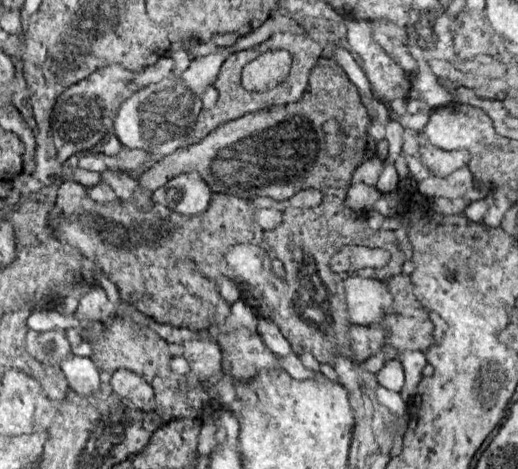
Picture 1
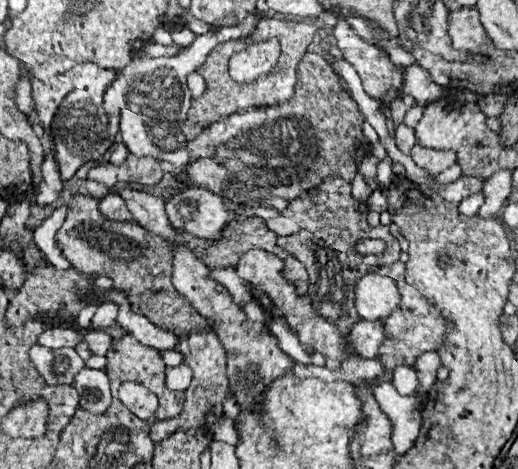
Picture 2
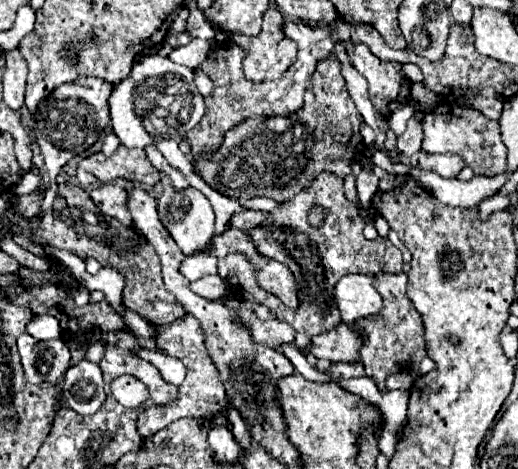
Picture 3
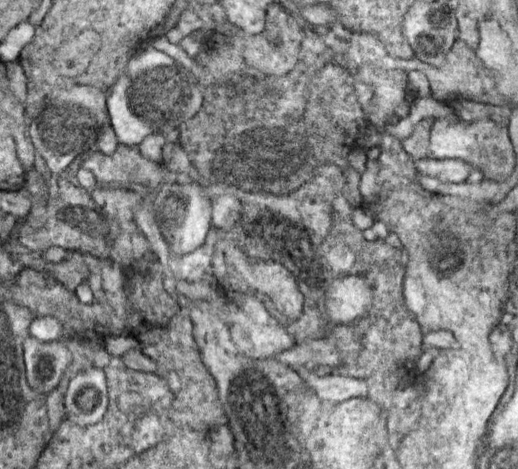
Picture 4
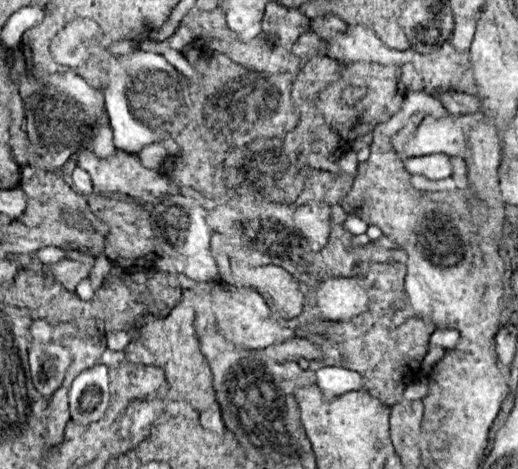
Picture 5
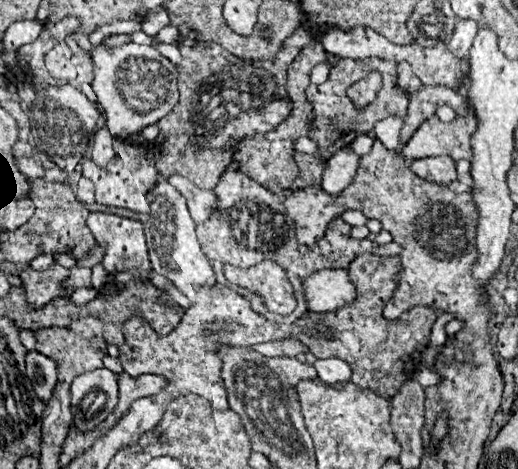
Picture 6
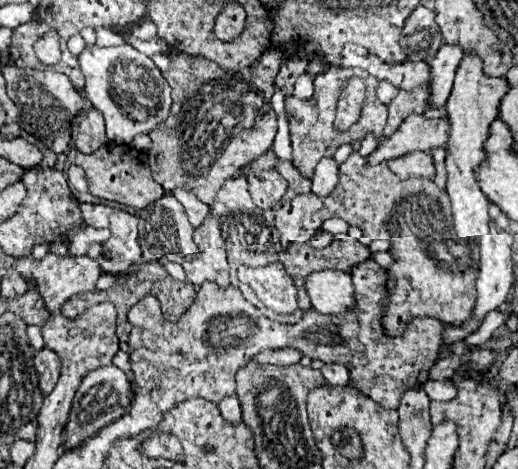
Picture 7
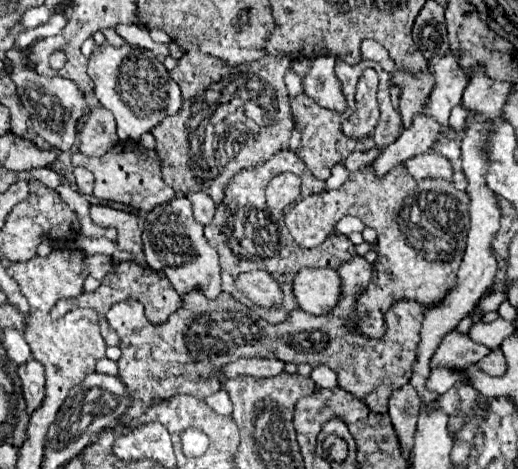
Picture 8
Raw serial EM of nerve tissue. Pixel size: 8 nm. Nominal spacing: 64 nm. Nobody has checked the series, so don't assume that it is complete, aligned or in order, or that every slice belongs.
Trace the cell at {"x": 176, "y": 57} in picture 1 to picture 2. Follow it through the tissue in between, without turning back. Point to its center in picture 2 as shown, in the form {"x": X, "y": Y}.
{"x": 162, "y": 36}

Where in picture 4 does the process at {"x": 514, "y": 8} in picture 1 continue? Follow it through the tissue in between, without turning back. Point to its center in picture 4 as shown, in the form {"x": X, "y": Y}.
{"x": 517, "y": 77}

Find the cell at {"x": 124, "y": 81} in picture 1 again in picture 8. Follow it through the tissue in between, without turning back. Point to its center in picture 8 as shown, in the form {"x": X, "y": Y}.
{"x": 56, "y": 105}

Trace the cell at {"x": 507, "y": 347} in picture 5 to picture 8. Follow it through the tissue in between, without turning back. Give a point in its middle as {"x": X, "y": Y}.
{"x": 495, "y": 365}

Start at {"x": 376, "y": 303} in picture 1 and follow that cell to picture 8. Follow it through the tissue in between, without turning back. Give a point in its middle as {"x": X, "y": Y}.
{"x": 317, "y": 290}

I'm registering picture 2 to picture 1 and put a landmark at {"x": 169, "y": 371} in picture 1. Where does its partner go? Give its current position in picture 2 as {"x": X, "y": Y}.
{"x": 175, "y": 381}

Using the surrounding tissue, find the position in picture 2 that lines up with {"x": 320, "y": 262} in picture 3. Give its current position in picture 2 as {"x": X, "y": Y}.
{"x": 336, "y": 262}

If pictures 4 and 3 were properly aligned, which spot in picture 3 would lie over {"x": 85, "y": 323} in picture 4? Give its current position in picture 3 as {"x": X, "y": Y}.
{"x": 82, "y": 322}

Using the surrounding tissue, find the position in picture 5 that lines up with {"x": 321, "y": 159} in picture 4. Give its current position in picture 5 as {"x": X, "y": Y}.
{"x": 316, "y": 167}

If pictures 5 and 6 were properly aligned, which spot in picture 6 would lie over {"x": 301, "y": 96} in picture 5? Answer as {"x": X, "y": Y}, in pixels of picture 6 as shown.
{"x": 298, "y": 87}

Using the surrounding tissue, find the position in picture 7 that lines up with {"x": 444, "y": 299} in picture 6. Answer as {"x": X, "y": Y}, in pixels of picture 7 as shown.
{"x": 455, "y": 320}

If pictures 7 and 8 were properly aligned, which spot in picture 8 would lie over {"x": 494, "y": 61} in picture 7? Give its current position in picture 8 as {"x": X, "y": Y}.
{"x": 504, "y": 56}

